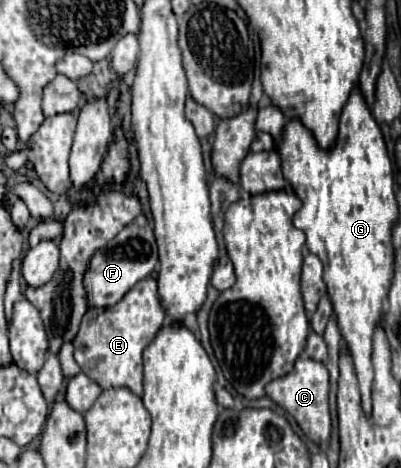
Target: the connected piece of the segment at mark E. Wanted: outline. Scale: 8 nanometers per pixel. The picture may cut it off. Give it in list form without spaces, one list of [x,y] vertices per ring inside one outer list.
[[[145,278],[141,282],[137,282],[121,302],[117,302],[111,308],[89,308],[81,320],[81,328],[73,340],[75,344],[75,360],[79,364],[79,368],[89,374],[89,378],[93,378],[101,388],[115,388],[115,386],[125,386],[129,390],[133,390],[133,394],[143,394],[143,360],[141,354],[145,350],[145,346],[155,338],[157,330],[163,326],[165,322],[165,310],[163,304],[159,300],[159,292],[157,292],[157,280],[155,278]]]

